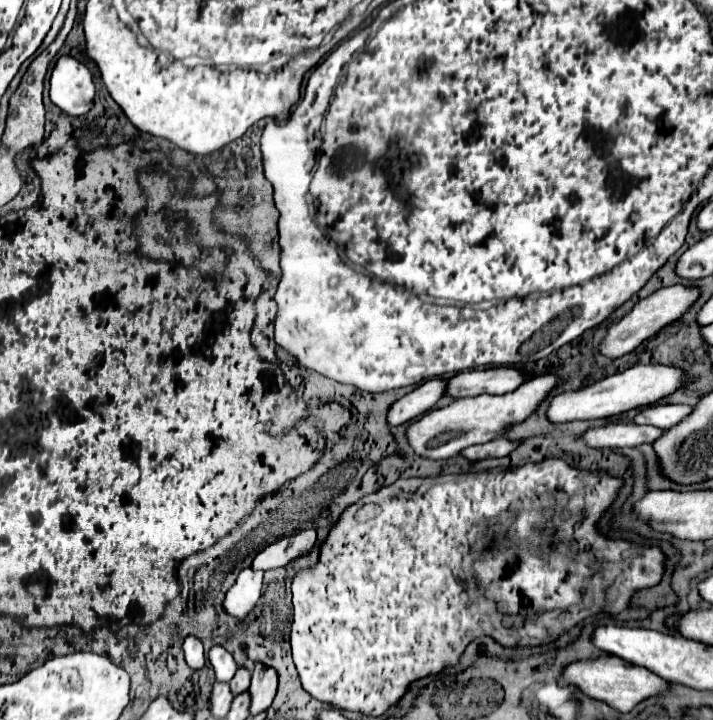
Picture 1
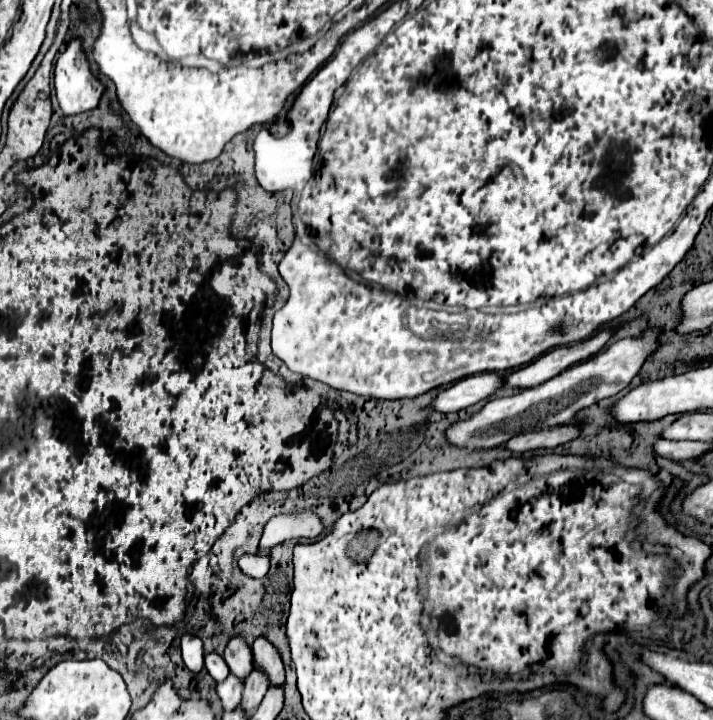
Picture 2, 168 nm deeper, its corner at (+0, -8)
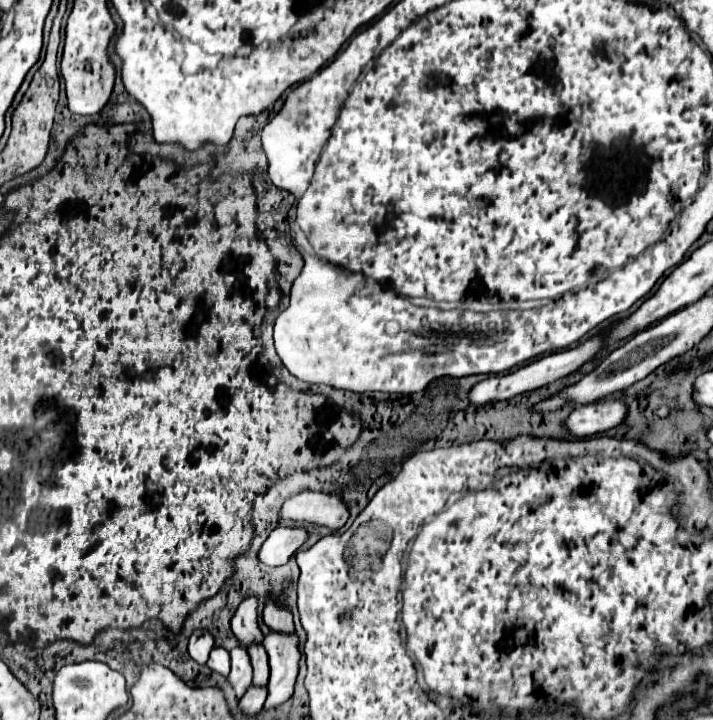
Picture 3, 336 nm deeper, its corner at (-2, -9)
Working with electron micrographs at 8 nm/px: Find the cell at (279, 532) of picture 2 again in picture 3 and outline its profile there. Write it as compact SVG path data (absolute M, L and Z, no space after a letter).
M310 491L288 499L280 509L280 517L284 521L316 523L336 531L348 521L348 509L342 499Z

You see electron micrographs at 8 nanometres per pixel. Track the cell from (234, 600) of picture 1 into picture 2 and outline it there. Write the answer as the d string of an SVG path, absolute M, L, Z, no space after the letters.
M242 554L238 566L250 578L264 578L270 570L270 554Z

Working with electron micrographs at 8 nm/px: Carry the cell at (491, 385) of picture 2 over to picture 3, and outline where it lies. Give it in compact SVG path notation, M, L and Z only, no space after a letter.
M598 335L584 341L582 345L574 347L574 349L566 349L566 351L560 351L560 353L550 353L538 361L532 361L528 363L526 367L520 367L518 371L514 373L506 373L506 375L496 375L496 377L488 377L488 379L482 379L480 383L476 383L470 391L468 391L468 401L472 405L484 405L484 403L492 403L492 401L508 401L520 393L526 393L526 391L534 391L534 389L540 389L542 385L548 385L564 375L570 375L572 371L576 371L580 365L584 365L588 359L592 359L596 355L596 351L600 349L598 347Z

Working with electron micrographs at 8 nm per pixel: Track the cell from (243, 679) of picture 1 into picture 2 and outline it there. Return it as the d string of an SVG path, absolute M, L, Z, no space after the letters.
M232 636L224 650L224 660L232 674L238 678L246 678L252 666L252 646L244 640L244 636Z

